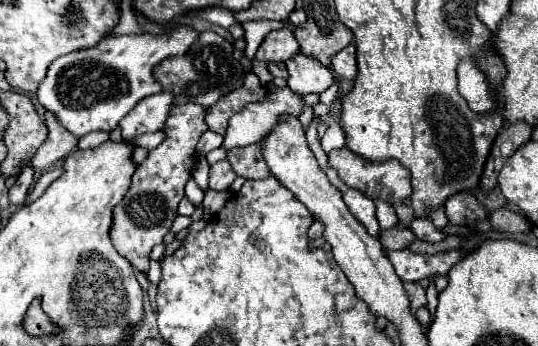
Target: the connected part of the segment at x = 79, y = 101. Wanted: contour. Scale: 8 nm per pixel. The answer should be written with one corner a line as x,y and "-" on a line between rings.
178,27
170,35
146,33
106,37
92,49
58,57
50,65
48,75
40,81
36,91
38,103
50,111
56,121
74,137
84,137
92,131
110,133
140,99
162,91
152,77
152,69
174,53
184,55
184,51
188,51
196,39
198,33
190,27

